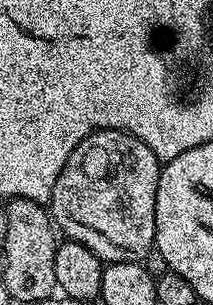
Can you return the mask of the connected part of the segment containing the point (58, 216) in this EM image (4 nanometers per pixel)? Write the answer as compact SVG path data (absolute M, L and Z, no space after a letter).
M96 131L70 153L62 173L54 181L50 200L52 222L65 240L81 243L105 264L138 263L154 250L156 241L156 194L161 160L142 141L125 131Z

